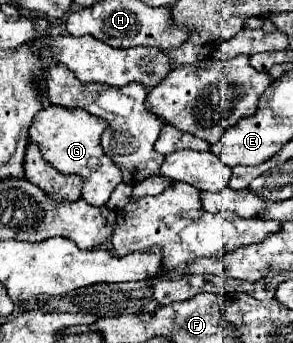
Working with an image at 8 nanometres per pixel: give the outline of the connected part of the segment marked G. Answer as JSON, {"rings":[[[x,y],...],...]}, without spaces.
{"rings":[[[59,105],[41,109],[29,127],[29,139],[39,145],[45,161],[55,165],[55,169],[61,173],[77,173],[83,177],[81,197],[95,207],[103,207],[113,189],[121,183],[121,171],[117,163],[101,149],[103,129],[107,129],[107,121],[87,113],[85,109],[63,109]]]}

